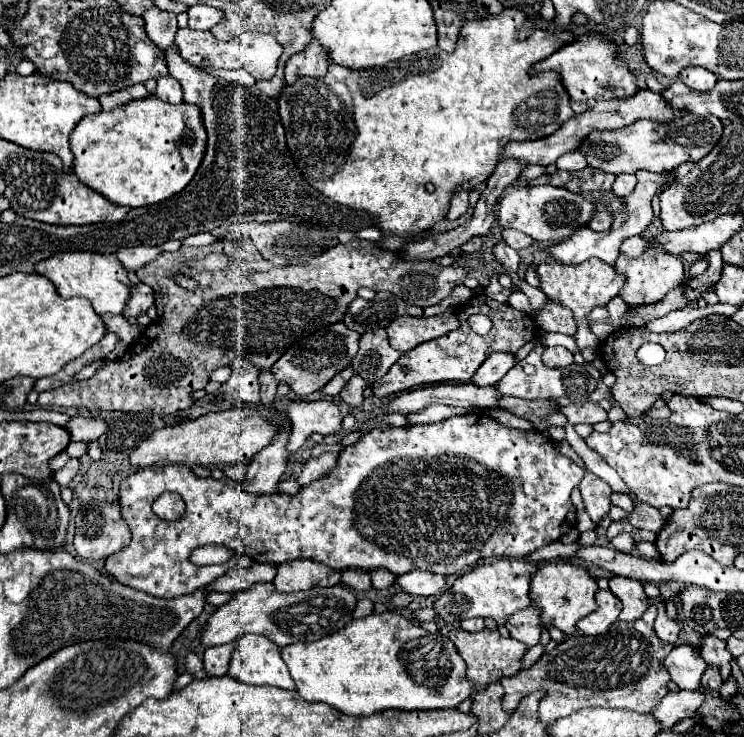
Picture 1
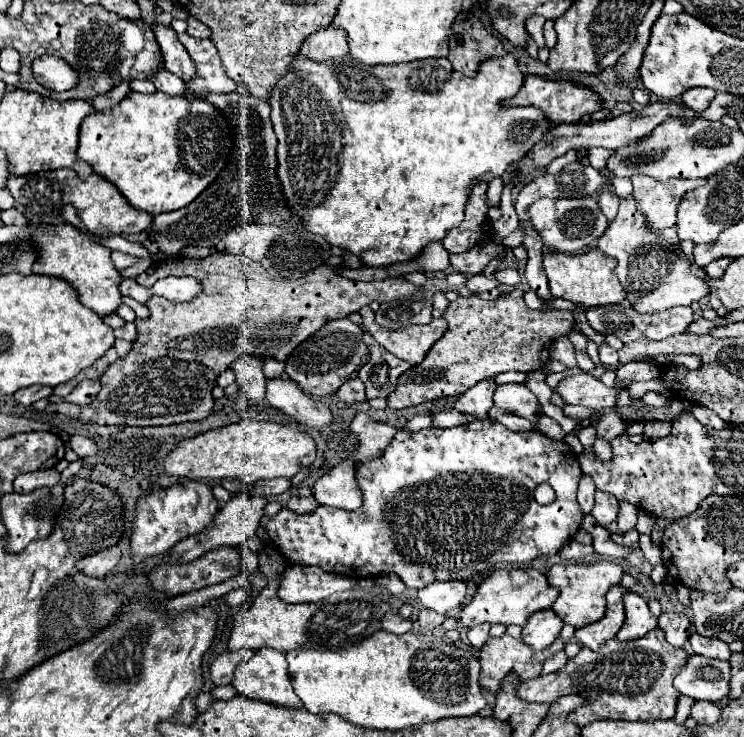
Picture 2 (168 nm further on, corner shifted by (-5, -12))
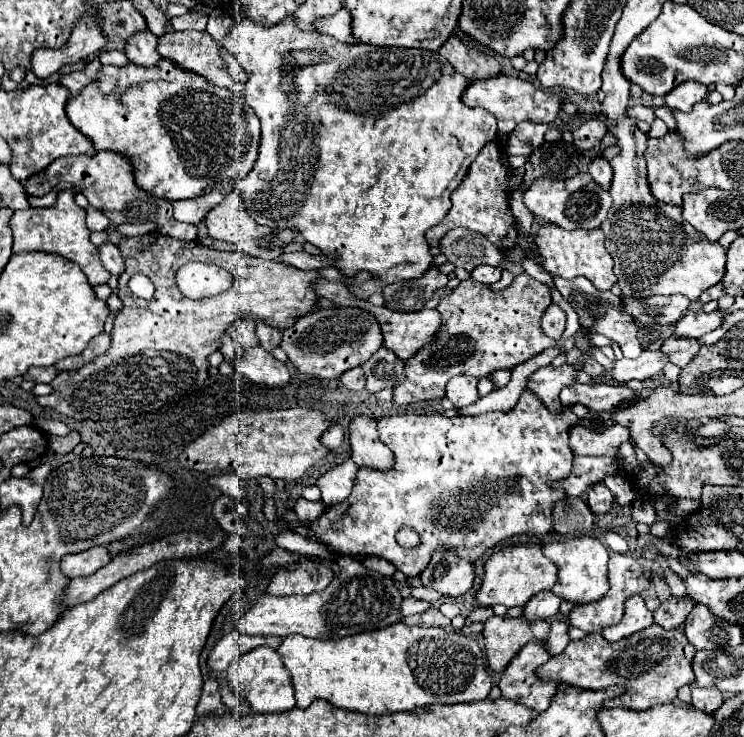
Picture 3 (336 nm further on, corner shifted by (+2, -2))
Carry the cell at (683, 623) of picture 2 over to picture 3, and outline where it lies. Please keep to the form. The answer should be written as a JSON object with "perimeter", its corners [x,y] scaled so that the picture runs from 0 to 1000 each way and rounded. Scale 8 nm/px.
{"perimeter":[[[902,809],[899,814],[888,817],[888,822],[878,830],[880,847],[886,847],[894,855],[907,855],[907,852],[918,849],[918,844],[931,822],[934,822],[934,817],[929,811],[915,814],[915,811]]]}

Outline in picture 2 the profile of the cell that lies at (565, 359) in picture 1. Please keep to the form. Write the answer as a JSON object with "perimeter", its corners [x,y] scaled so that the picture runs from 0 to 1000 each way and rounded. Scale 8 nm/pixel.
{"perimeter":[[[753,456],[747,459],[747,464],[742,467],[742,486],[753,488],[761,499],[774,499],[774,488],[772,488],[772,469],[763,461],[763,456]]]}

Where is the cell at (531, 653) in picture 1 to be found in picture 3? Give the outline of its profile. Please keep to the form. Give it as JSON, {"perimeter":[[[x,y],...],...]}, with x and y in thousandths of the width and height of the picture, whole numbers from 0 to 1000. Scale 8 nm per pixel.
{"perimeter":[[[743,841],[741,844],[741,858],[738,866],[733,868],[733,879],[749,890],[759,877],[765,874],[765,863],[762,863],[762,847],[757,841]]]}

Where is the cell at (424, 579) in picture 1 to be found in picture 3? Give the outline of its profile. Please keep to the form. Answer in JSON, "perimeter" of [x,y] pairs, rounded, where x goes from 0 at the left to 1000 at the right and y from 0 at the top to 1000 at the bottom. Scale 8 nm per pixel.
{"perimeter":[[[585,749],[577,768],[566,779],[571,798],[587,801],[598,811],[622,809],[636,795],[636,765],[622,763],[606,749]]]}

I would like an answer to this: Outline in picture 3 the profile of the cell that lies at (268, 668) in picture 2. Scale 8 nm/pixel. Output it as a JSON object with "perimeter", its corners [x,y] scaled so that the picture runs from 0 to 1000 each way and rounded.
{"perimeter":[[[348,877],[343,882],[327,887],[321,896],[316,896],[308,904],[305,917],[308,917],[310,931],[329,944],[329,950],[335,953],[340,966],[356,969],[356,966],[383,966],[383,963],[397,961],[397,947],[394,947],[394,931],[391,931],[388,912],[383,909],[372,882],[367,882],[362,877]]]}

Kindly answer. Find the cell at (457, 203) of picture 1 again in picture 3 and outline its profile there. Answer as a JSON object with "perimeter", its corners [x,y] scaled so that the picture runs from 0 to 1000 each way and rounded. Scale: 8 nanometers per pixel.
{"perimeter":[[[660,193],[657,198],[652,198],[652,204],[647,204],[644,214],[630,225],[617,255],[606,263],[609,280],[601,288],[601,293],[587,307],[574,312],[571,320],[574,320],[577,334],[587,334],[593,328],[593,323],[614,307],[622,307],[622,309],[649,318],[655,326],[660,326],[673,339],[687,339],[695,331],[698,315],[695,315],[690,293],[681,290],[681,263],[676,261],[684,231],[673,225],[671,212],[673,212],[673,201],[668,193]]]}

